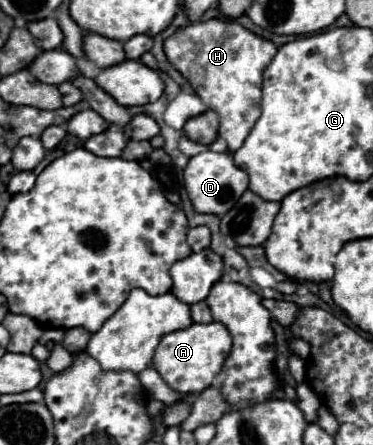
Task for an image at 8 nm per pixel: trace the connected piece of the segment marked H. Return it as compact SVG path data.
M209 19L175 31L165 41L165 53L169 63L191 83L201 101L219 115L219 137L225 139L229 151L235 153L261 115L263 71L275 57L277 47L235 21Z

